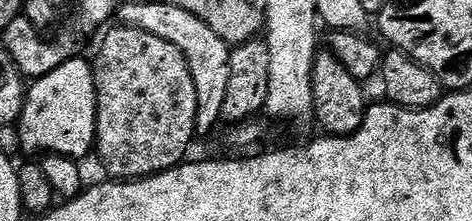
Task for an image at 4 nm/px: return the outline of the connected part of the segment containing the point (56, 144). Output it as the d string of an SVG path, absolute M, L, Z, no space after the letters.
M79 57L67 59L26 88L23 111L19 114L17 124L19 143L25 150L64 155L76 161L83 161L90 151L92 154L95 147L96 129L95 68L88 60L86 63Z

